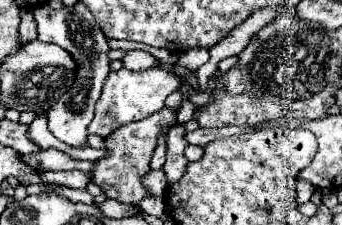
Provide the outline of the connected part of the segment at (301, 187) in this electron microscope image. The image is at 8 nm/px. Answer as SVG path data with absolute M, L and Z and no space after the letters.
M298 179L295 186L295 200L301 204L308 202L315 190L315 186L310 182Z

